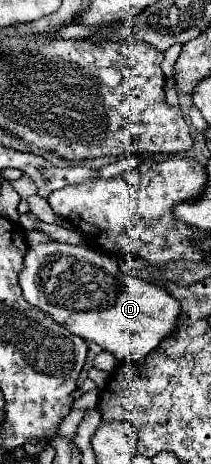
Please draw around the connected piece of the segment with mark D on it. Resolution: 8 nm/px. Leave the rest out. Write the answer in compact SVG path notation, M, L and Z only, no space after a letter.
M59 241L31 245L25 255L23 271L19 273L19 287L27 303L51 315L59 325L67 327L73 335L79 335L87 341L101 345L117 359L127 361L143 359L159 345L161 339L165 339L175 329L179 319L179 303L163 287L125 275L119 269L115 257L111 257L105 251L91 249L87 245L69 245Z

